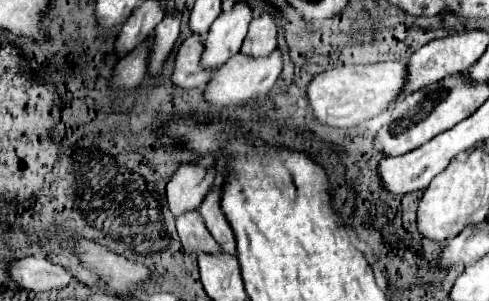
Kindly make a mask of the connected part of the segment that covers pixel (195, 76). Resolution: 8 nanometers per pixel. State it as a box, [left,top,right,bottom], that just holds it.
[172,34,214,90]

